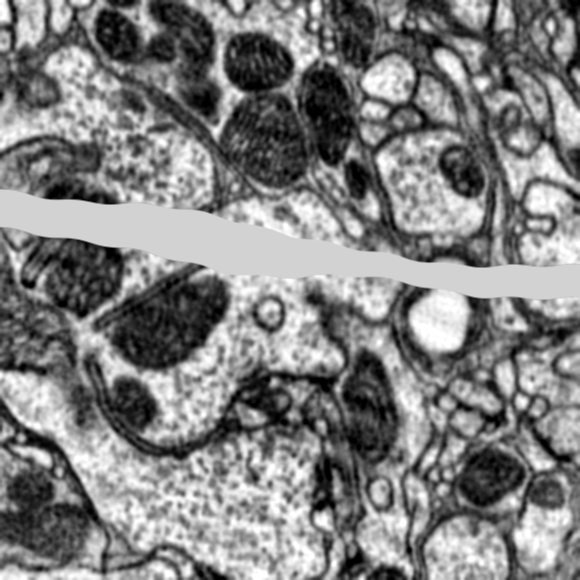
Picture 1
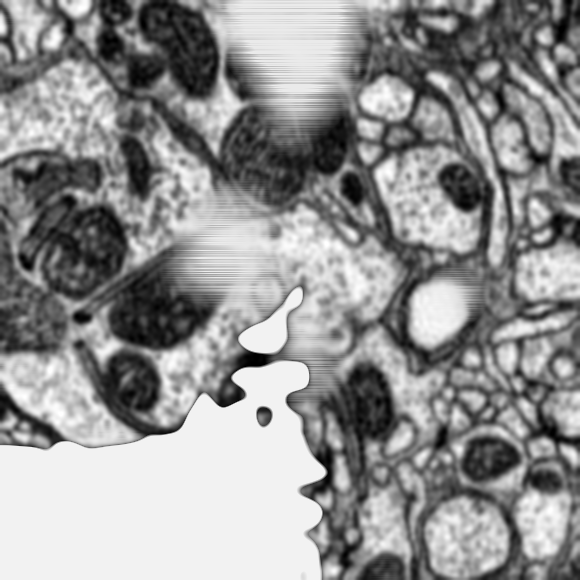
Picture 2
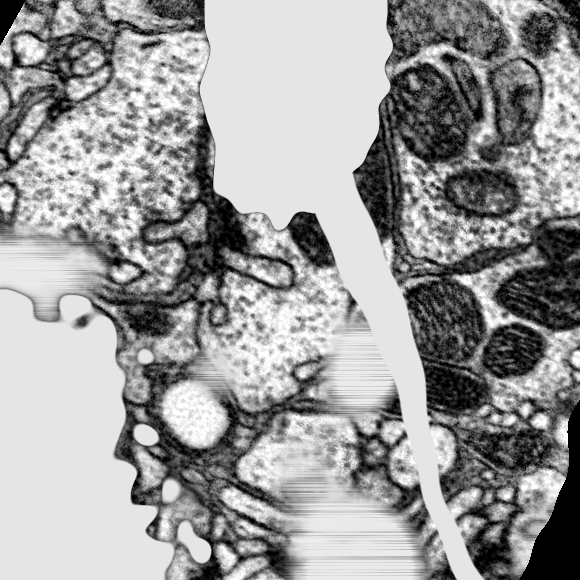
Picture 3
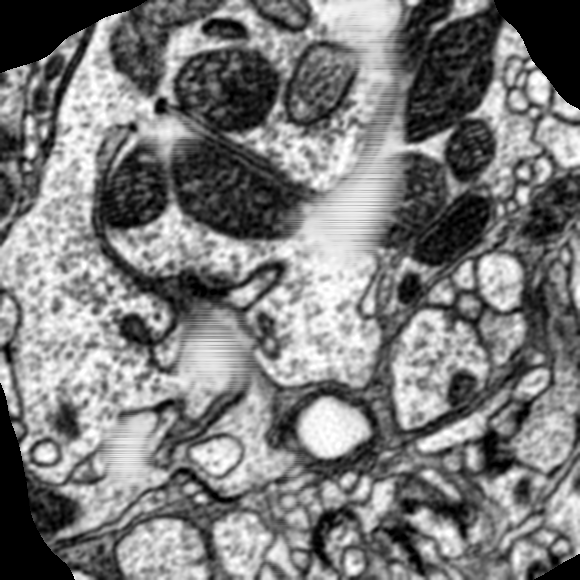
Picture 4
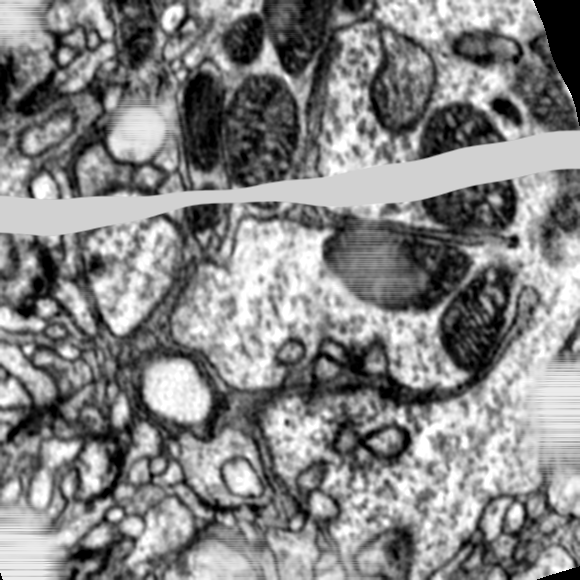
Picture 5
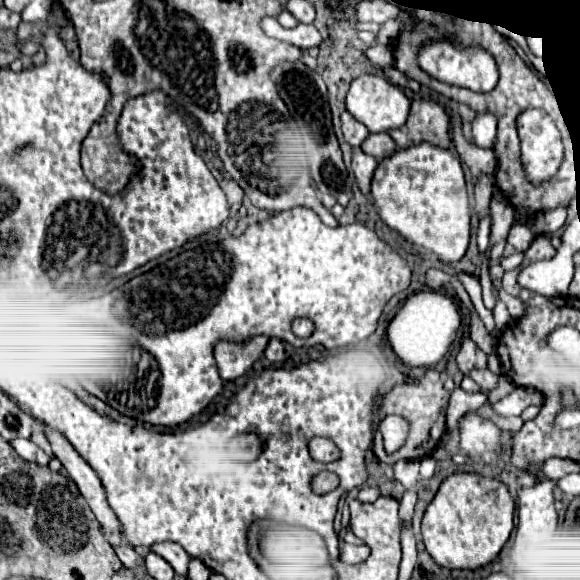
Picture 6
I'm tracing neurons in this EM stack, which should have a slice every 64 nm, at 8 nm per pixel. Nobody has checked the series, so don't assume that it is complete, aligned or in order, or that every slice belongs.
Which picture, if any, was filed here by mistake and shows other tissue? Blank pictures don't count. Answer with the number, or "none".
none

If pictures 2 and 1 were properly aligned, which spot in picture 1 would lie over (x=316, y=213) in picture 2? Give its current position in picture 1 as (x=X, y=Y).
(x=317, y=197)

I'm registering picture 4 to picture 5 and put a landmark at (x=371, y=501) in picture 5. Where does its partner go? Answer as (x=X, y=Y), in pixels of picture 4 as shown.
(x=107, y=383)

